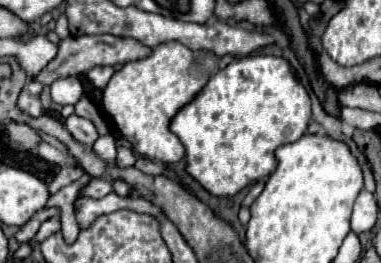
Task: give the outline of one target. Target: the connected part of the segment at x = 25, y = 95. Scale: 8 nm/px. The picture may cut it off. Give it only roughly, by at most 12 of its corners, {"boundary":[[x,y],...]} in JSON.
{"boundary":[[27,90],[19,96],[19,108],[29,116],[41,116],[39,96]]}

